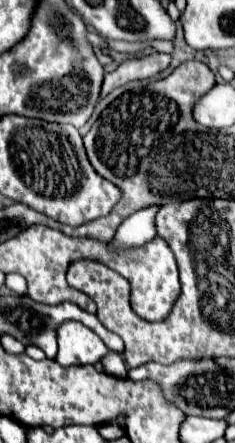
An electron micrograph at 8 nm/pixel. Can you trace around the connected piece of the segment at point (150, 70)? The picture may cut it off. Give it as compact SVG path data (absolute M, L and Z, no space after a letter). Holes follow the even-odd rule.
M150 54L150 56L144 56L144 58L134 58L134 60L122 62L116 70L112 70L104 76L100 98L104 98L108 92L112 92L114 88L118 88L126 82L152 78L152 76L160 74L162 70L166 70L166 66L168 66L166 62L170 62L168 54ZM116 80L118 80L118 86L112 86Z

